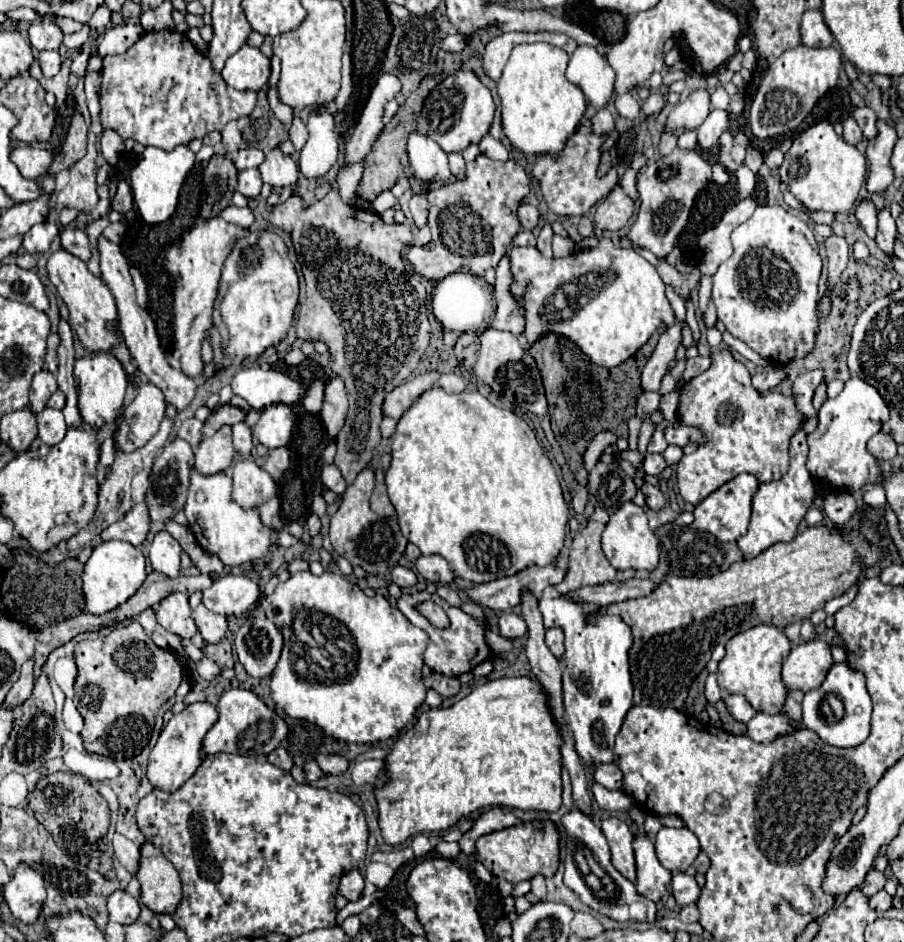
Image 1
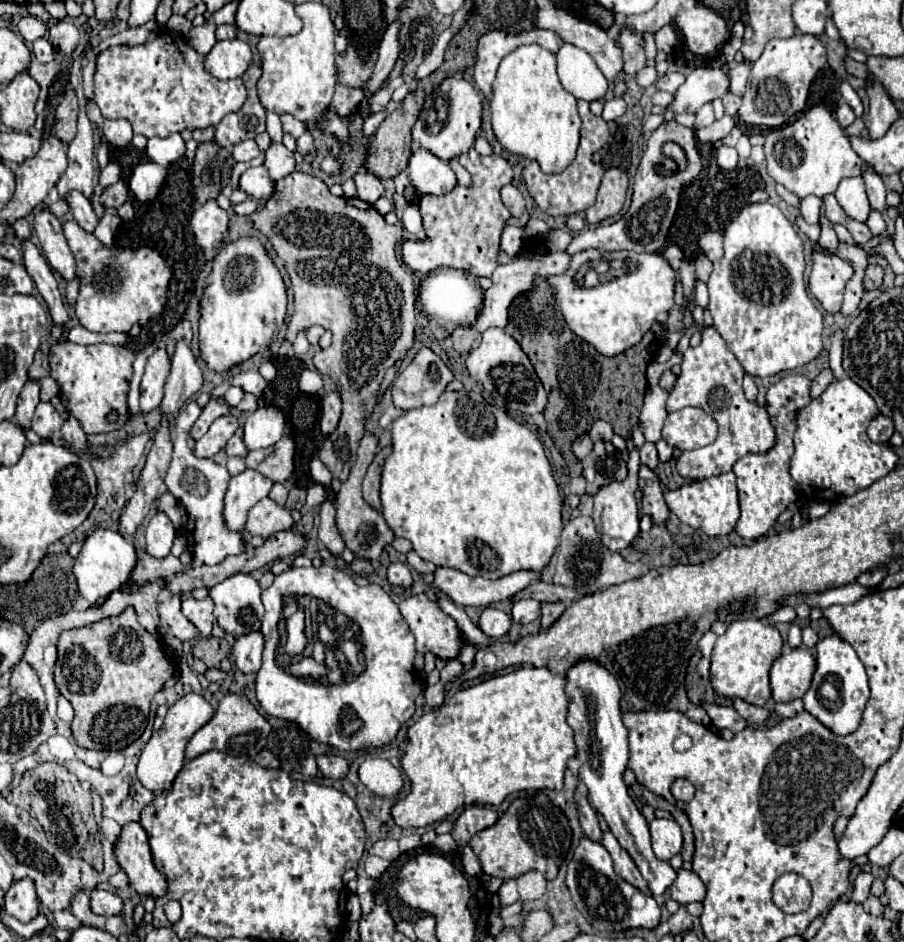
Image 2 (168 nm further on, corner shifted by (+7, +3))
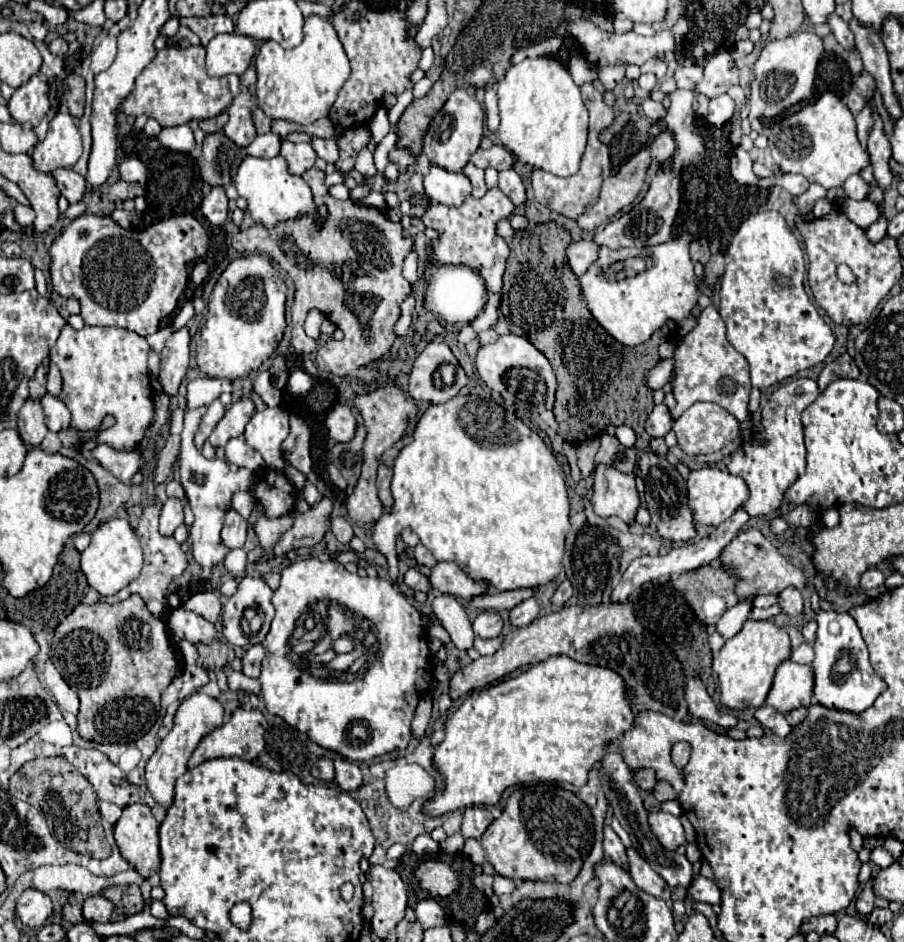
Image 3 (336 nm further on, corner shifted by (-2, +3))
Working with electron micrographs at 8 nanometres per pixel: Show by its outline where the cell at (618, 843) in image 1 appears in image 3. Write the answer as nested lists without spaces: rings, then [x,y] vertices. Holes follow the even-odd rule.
[[[626,849],[626,855],[628,855],[628,873],[634,879],[634,883],[642,891],[646,891],[658,899],[670,901],[670,889],[668,889],[666,881],[656,871],[652,871],[652,867],[636,853],[636,849]]]

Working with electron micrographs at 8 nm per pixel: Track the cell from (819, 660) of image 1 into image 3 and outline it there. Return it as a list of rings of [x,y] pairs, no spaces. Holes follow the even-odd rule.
[[[786,659],[776,669],[776,677],[766,703],[782,713],[788,713],[798,707],[808,707],[812,703],[812,689],[814,689],[812,667]]]

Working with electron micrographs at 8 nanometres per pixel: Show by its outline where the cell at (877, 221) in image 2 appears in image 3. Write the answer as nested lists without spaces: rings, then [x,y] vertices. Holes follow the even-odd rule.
[[[846,199],[842,205],[840,205],[842,213],[858,227],[866,229],[870,227],[872,223],[876,223],[882,215],[882,203],[874,203],[870,199],[866,201],[854,201],[854,199]]]

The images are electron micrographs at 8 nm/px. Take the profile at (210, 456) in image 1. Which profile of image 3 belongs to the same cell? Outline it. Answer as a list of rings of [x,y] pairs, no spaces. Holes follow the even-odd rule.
[[[240,399],[232,403],[208,439],[212,447],[224,447],[232,437],[240,437],[252,415],[254,415],[254,403],[250,399]]]

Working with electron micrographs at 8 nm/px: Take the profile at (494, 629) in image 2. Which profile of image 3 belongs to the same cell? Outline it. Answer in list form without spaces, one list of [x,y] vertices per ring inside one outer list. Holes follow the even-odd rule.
[[[482,611],[474,619],[472,627],[474,627],[476,635],[480,635],[484,639],[492,639],[492,637],[498,637],[504,631],[506,619],[498,611]]]

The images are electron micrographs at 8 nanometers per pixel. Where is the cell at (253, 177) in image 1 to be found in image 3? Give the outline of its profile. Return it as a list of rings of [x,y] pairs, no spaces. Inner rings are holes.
[[[246,157],[234,177],[234,185],[248,201],[248,211],[256,223],[262,223],[266,227],[274,227],[280,221],[294,219],[302,213],[310,213],[314,209],[312,191],[304,183],[302,177],[290,175],[286,169],[286,161],[282,157],[272,159],[258,159],[258,157]]]

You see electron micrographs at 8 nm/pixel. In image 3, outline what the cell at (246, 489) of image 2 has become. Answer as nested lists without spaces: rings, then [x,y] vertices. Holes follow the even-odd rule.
[[[230,509],[226,513],[226,521],[224,521],[224,529],[222,529],[224,545],[230,549],[244,547],[246,533],[248,533],[248,521],[236,509]]]

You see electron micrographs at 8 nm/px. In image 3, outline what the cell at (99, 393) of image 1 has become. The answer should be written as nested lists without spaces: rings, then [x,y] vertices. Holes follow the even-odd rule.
[[[66,325],[50,349],[50,361],[58,365],[62,373],[62,393],[60,399],[66,403],[66,407],[72,413],[72,427],[78,431],[86,429],[100,429],[106,415],[114,415],[116,423],[104,431],[98,433],[98,439],[92,443],[106,443],[114,447],[116,451],[132,451],[136,443],[144,437],[146,429],[152,423],[154,405],[152,405],[152,387],[148,379],[148,351],[150,345],[144,337],[136,335],[134,331],[120,329],[120,327],[84,327],[80,331],[74,331],[70,325]]]

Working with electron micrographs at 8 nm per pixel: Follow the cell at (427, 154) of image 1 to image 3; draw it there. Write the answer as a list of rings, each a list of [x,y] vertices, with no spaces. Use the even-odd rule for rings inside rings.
[[[430,165],[430,171],[424,175],[424,189],[432,201],[454,207],[462,205],[472,193],[470,179],[462,171],[454,173],[438,165]]]

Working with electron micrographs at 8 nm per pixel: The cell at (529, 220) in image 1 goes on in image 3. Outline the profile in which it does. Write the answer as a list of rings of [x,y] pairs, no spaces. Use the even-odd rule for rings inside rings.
[[[514,169],[500,171],[498,187],[502,189],[502,193],[504,193],[514,205],[524,205],[524,201],[526,201],[526,187],[524,187],[520,175],[518,175]]]

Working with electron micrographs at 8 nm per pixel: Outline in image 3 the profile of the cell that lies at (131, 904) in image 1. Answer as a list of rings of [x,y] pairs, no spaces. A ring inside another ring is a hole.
[[[92,895],[84,901],[84,919],[96,923],[108,923],[114,911],[114,903],[104,895]]]

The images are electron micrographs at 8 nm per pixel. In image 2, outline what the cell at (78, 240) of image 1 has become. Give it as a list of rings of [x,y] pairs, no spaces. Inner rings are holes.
[[[67,221],[63,225],[65,239],[81,271],[79,295],[75,303],[77,321],[97,333],[125,331],[129,333],[133,325],[147,325],[149,319],[163,313],[167,305],[167,291],[171,281],[171,269],[161,249],[139,247],[123,249],[117,245],[103,245],[93,233],[79,227],[77,221]]]

